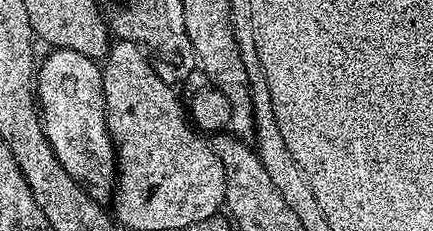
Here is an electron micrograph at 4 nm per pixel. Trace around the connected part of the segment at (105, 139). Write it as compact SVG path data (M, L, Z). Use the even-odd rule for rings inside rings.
M53 49L45 58L40 58L35 69L35 96L39 106L41 127L50 143L54 157L63 165L71 179L89 193L91 199L109 203L119 176L119 154L109 136L105 122L105 96L103 95L103 69L94 58L79 55L79 51Z

